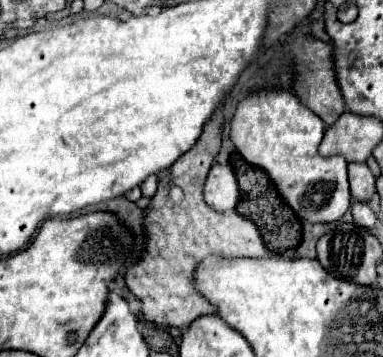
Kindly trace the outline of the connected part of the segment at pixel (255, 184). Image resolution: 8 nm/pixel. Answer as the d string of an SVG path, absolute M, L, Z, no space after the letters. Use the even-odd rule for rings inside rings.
M233 153L231 159L229 159L231 167L233 167L233 173L239 181L239 191L241 191L241 201L237 203L237 211L251 219L263 239L265 239L265 245L269 247L269 251L275 251L275 253L285 253L287 249L295 249L301 241L301 221L299 217L295 215L295 211L285 203L285 199L279 195L279 203L277 203L277 189L273 187L273 191L267 191L263 181L265 181L265 175L261 169L255 169L251 165L247 165L239 153Z

